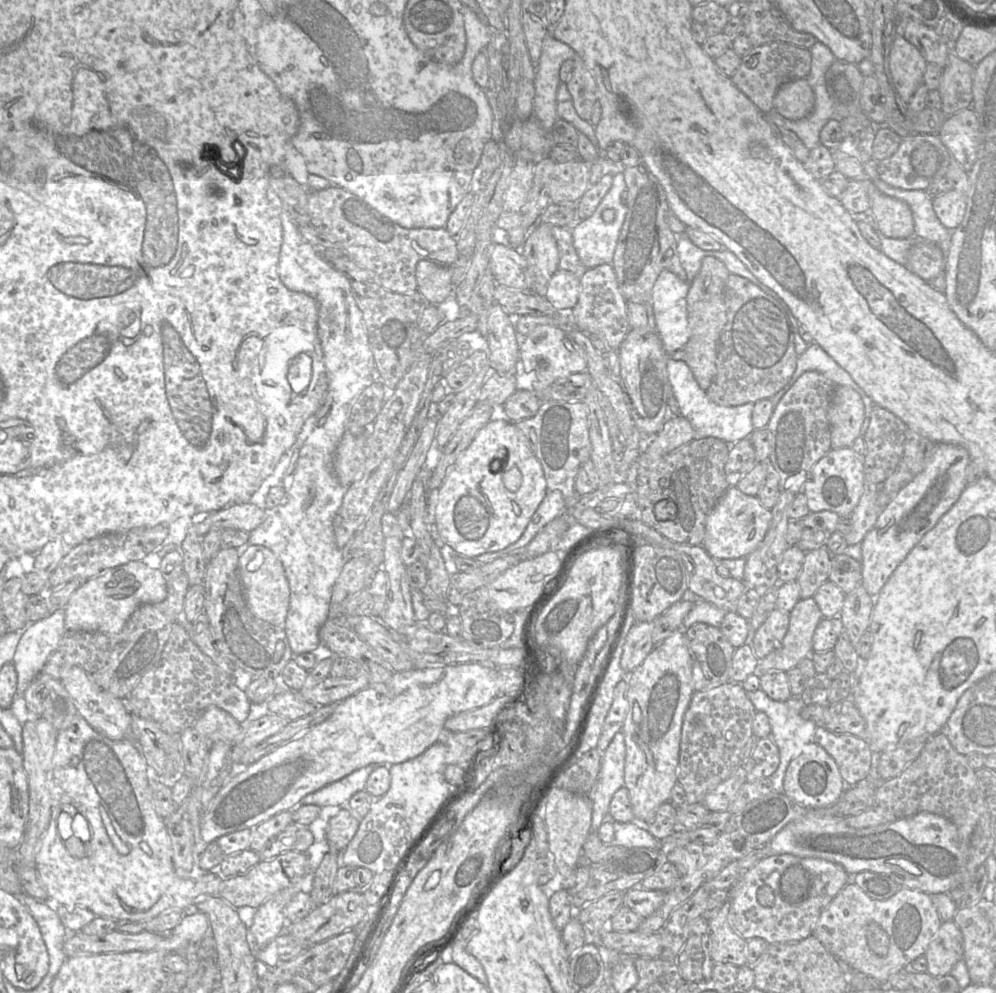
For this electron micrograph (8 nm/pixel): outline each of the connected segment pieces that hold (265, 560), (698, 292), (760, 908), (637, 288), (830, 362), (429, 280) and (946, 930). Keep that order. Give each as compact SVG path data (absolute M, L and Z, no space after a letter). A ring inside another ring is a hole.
M250 545L238 560L238 574L246 604L256 617L283 628L290 601L289 583L281 561L268 548Z
M707 256L702 260L697 276L690 283L687 295L687 314L690 339L681 349L668 354L674 360L684 361L691 369L697 383L706 391L717 374L717 345L727 322L724 289L730 272L717 258Z
M792 854L771 855L746 870L728 890L728 922L746 940L758 937L767 943L801 941L813 935L823 910L851 879L852 876L841 865L825 859ZM762 886L769 886L774 892L775 901L771 907L758 902L757 891Z
M644 163L625 167L623 175L627 188L627 212L611 264L627 302L652 302L652 289L662 271L670 271L684 281L687 275L678 255L678 236L667 222L671 210L662 185Z
M816 343L809 345L807 350L802 355L798 356L796 370L792 378L771 398L773 407L775 408L778 405L789 388L807 371L817 371L833 381L836 386L843 385L849 387L860 395L864 403L864 421L860 429L860 436L863 436L870 423L871 412L873 406L875 406L874 402L863 389L856 384L850 374Z
M422 260L416 265L415 277L418 292L430 304L439 304L455 294L450 267Z
M953 920L943 922L925 953L927 973L934 977L949 975L955 964L963 959L964 939Z

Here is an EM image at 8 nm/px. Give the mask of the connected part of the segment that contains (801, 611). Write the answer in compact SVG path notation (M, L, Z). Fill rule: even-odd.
M813 597L800 599L789 614L789 627L782 645L759 659L756 673L784 671L797 667L804 658L811 657L812 639L823 615Z

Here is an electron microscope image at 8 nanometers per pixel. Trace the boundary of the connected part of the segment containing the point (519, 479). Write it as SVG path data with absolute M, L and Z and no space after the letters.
M494 417L479 430L471 444L458 456L438 489L435 522L443 542L463 557L474 558L515 543L525 531L547 493L540 461L516 422Z

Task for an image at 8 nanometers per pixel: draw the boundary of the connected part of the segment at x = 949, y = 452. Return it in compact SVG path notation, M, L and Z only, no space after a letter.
M935 444L931 459L921 473L891 498L876 523L861 542L862 585L876 598L897 567L957 502L966 488L966 469L971 462L968 451L951 444Z

